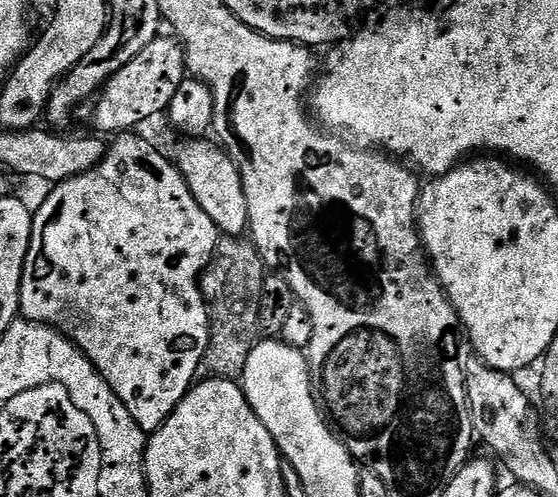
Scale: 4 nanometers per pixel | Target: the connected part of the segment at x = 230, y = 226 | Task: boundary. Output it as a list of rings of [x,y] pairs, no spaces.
[[[206,140],[190,141],[194,142],[179,144],[176,165],[188,184],[196,204],[200,204],[204,212],[208,212],[208,216],[218,225],[223,235],[245,235],[248,230],[248,204],[244,200],[244,188],[238,165],[230,159],[221,145],[213,141],[202,142]]]

